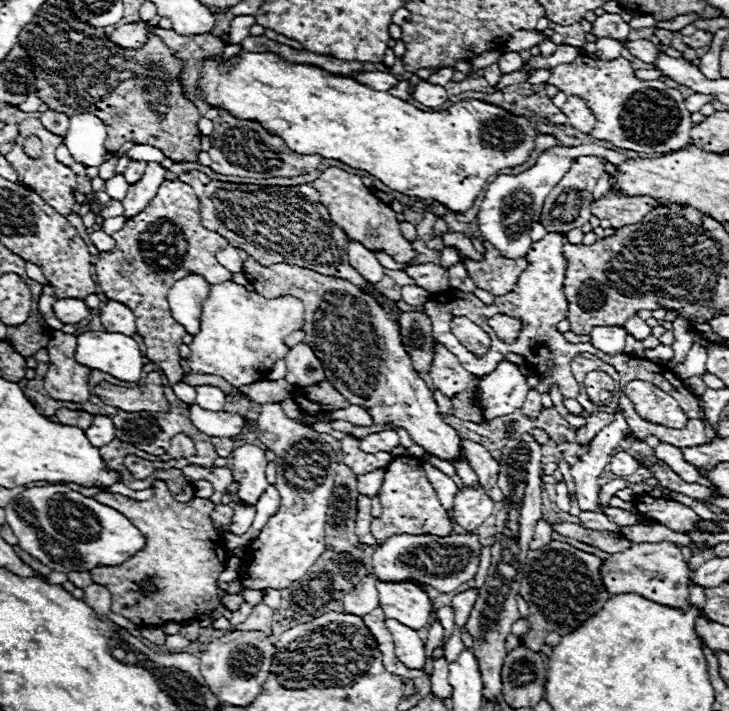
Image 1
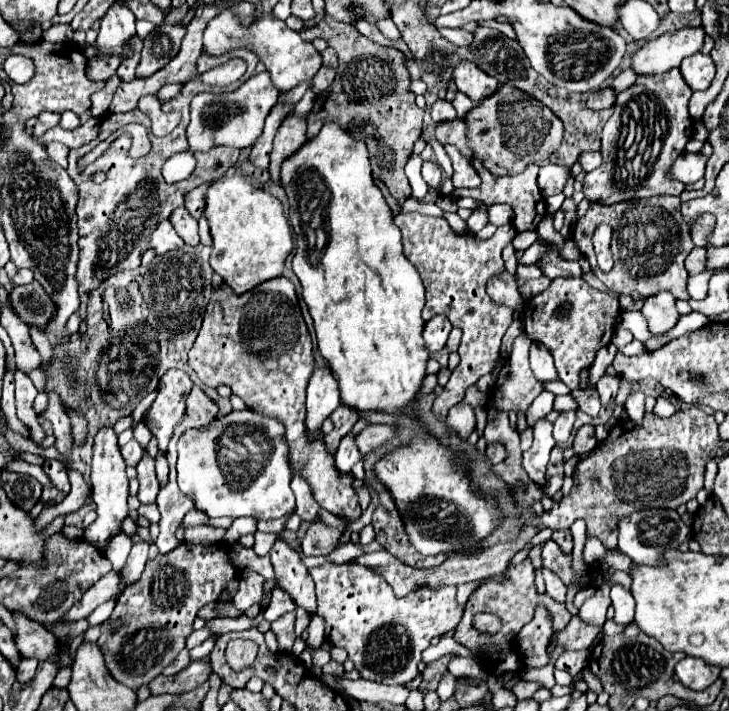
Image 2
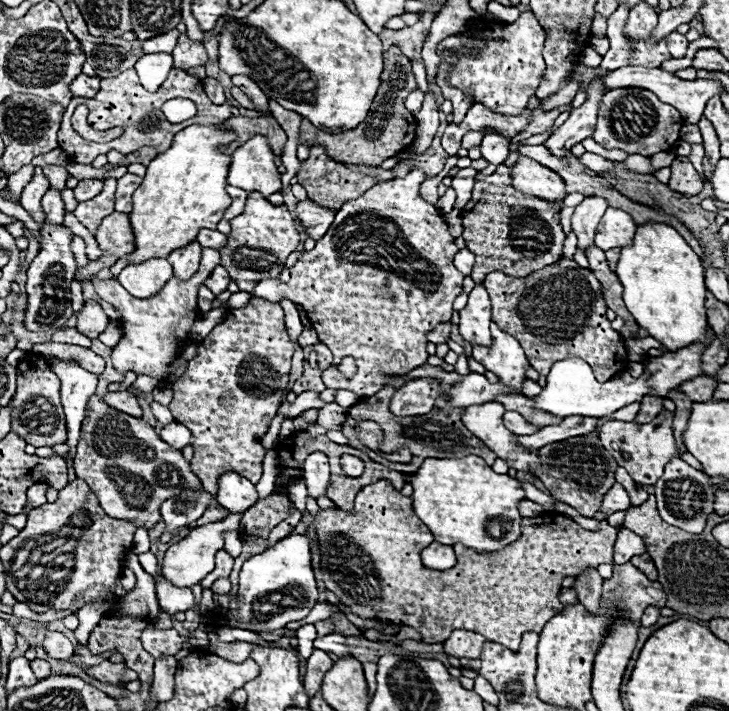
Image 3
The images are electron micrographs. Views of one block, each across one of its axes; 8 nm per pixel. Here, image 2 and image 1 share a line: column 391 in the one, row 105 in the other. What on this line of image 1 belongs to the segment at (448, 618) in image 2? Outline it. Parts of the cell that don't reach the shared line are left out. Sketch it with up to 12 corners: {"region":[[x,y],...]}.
{"region":[[578,56],[544,86],[580,96],[624,150],[694,144],[682,94],[626,58]]}

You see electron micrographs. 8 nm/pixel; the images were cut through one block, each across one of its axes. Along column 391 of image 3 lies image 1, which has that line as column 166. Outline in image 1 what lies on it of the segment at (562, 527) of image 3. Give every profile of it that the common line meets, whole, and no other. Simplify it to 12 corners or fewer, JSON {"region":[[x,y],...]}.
{"region":[[100,492],[146,544],[92,578],[112,612],[156,626],[218,606],[214,504]]}

